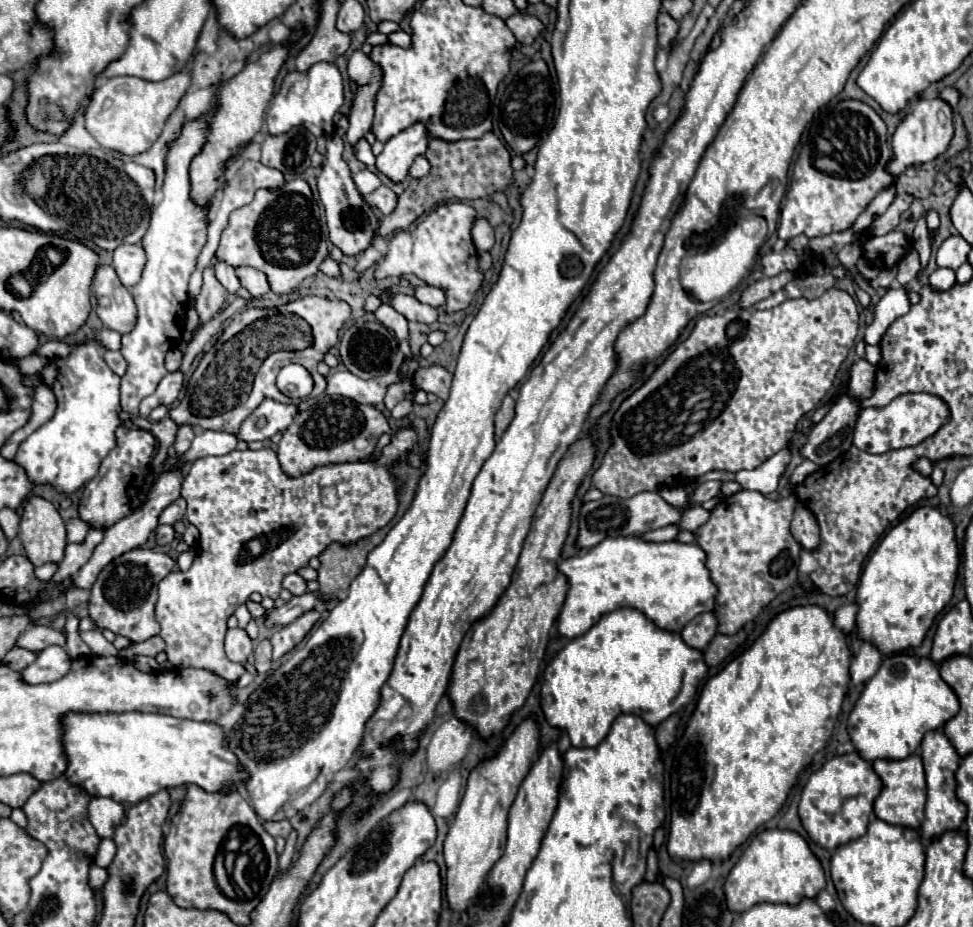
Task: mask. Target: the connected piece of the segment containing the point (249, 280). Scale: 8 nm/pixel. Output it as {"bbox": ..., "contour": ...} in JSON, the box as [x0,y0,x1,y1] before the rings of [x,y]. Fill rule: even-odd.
{"bbox":[237,268,269,298],"contour":[[[237,268],[237,278],[241,280],[241,286],[247,288],[255,298],[265,296],[269,292],[267,276],[263,276],[263,272],[259,272],[259,270],[253,270],[253,268]]]}

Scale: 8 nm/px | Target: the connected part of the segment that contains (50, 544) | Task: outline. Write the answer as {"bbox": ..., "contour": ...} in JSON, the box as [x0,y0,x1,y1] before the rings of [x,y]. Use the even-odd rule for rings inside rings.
{"bbox":[19,496,67,566],"contour":[[[33,496],[23,510],[19,530],[19,538],[33,566],[43,566],[47,562],[59,564],[63,560],[67,532],[57,508],[51,502]]]}

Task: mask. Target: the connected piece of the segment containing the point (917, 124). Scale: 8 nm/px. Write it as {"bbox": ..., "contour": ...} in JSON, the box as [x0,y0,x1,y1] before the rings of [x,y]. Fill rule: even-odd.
{"bbox":[885,100,953,178],"contour":[[[917,100],[913,104],[913,108],[909,110],[909,114],[905,116],[905,120],[897,126],[893,138],[891,138],[891,146],[893,146],[893,158],[887,162],[885,170],[893,176],[899,178],[905,168],[915,166],[915,164],[923,164],[923,162],[931,162],[937,156],[941,156],[949,144],[953,140],[953,120],[951,120],[951,108],[939,100]],[[939,112],[943,112],[943,120],[939,120]]]}

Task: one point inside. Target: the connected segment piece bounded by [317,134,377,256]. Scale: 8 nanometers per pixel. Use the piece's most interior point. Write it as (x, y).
(351, 224)

